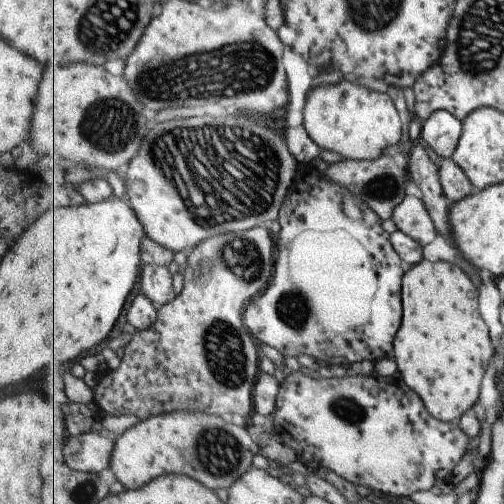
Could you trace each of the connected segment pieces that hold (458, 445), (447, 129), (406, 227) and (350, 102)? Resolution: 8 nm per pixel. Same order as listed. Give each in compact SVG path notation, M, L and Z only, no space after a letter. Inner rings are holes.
M294 366L293 372L285 377L280 385L276 407L272 414L276 428L281 428L281 430L286 432L287 437L283 438L281 442L293 448L300 460L314 468L325 466L353 485L367 486L367 488L386 496L403 498L407 496L409 498L409 496L413 496L419 490L431 490L437 484L437 480L451 482L453 470L455 470L455 466L459 464L459 460L463 458L463 455L467 451L467 446L469 446L469 436L459 428L458 422L447 422L436 419L428 411L424 400L412 388L407 386L407 383L403 380L403 375L399 374L399 371L396 371L390 377L379 374L377 378L375 378L375 374L371 374L371 376L352 376L350 375L351 372L347 375L349 378L313 378L313 376L303 374L303 371L297 370Z
M437 111L431 115L431 118L427 122L421 123L420 136L441 160L450 159L453 156L453 152L457 150L457 144L459 144L459 138L461 138L461 128L463 128L461 123L462 121L453 113L449 111Z
M407 195L406 199L394 208L391 220L397 230L406 232L423 246L431 244L437 238L438 229L422 198Z
M342 78L335 86L311 88L303 117L309 136L322 149L358 161L378 159L385 154L385 148L399 144L401 134L406 131L406 118L397 112L389 94L373 92L349 78Z

